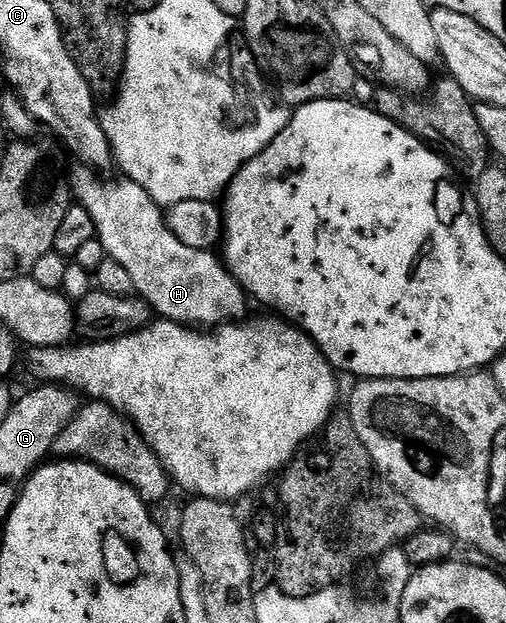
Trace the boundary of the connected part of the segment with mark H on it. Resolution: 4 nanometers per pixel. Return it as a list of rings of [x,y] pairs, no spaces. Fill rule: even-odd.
[[[79,169],[79,172],[74,176],[70,176],[69,182],[71,184],[71,190],[73,192],[73,199],[78,206],[82,207],[84,211],[87,212],[88,219],[91,220],[91,224],[95,227],[95,233],[99,240],[99,243],[103,247],[103,254],[106,258],[117,261],[117,265],[121,265],[121,269],[125,269],[125,273],[129,273],[129,277],[133,277],[133,285],[135,286],[135,295],[142,299],[143,302],[148,303],[151,307],[152,312],[160,320],[166,321],[168,323],[177,323],[181,327],[188,329],[215,329],[218,323],[231,323],[227,325],[235,325],[238,319],[243,319],[247,315],[247,303],[249,304],[249,296],[246,291],[244,291],[241,284],[234,277],[231,276],[230,271],[227,270],[226,266],[221,262],[220,256],[218,259],[218,254],[212,253],[210,251],[194,251],[186,247],[181,241],[177,241],[175,234],[169,229],[167,224],[167,216],[165,214],[164,208],[157,206],[151,197],[145,193],[145,189],[141,189],[136,183],[130,181],[122,181],[123,183],[117,185],[115,183],[103,184],[101,180],[95,179],[99,178],[96,172],[91,169]]]

